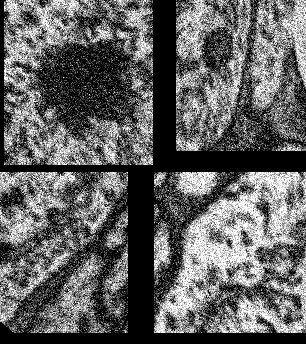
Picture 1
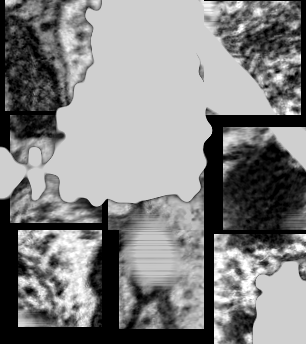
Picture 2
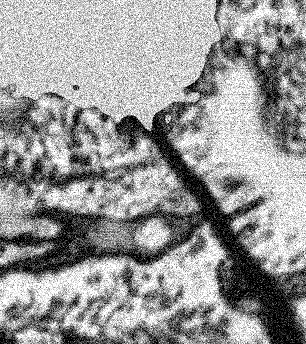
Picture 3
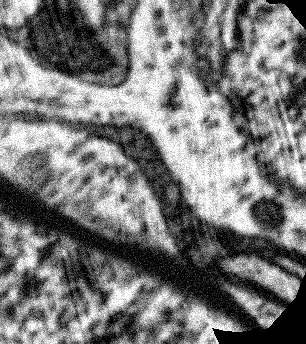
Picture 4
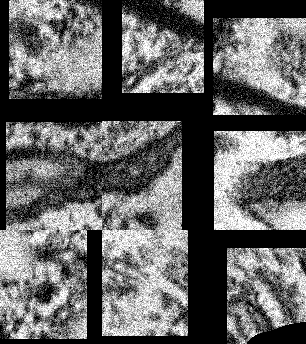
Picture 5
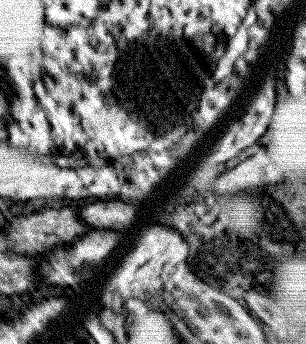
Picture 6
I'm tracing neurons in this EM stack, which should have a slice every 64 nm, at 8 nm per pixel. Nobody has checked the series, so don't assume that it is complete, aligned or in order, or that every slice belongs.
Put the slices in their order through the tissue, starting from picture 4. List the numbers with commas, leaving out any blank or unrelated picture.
4, 5, 3, 2, 1, 6

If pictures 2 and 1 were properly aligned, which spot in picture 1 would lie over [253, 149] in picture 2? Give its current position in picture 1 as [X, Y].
[129, 52]

